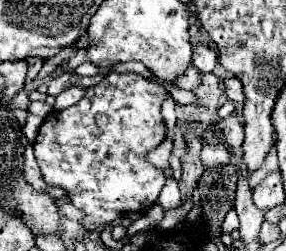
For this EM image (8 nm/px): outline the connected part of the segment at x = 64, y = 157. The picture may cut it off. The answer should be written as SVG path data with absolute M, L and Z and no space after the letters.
M109 73L101 83L89 87L77 105L53 111L45 117L33 145L39 169L47 185L67 191L73 205L83 211L83 219L79 221L83 229L101 233L125 213L143 213L157 201L161 187L165 185L165 175L147 163L147 151L165 139L167 125L161 115L161 105L167 97L169 91L163 85L149 81L139 73Z

